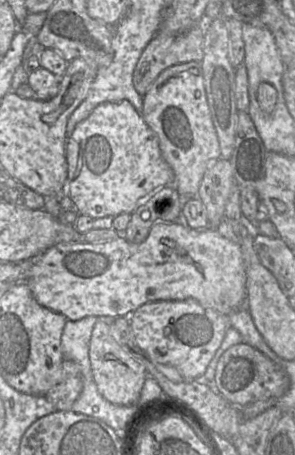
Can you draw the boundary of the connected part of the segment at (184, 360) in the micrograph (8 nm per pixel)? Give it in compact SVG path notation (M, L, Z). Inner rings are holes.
M194 299L150 302L139 307L128 318L136 344L152 363L174 367L185 380L202 380L230 327L228 316L205 308Z

